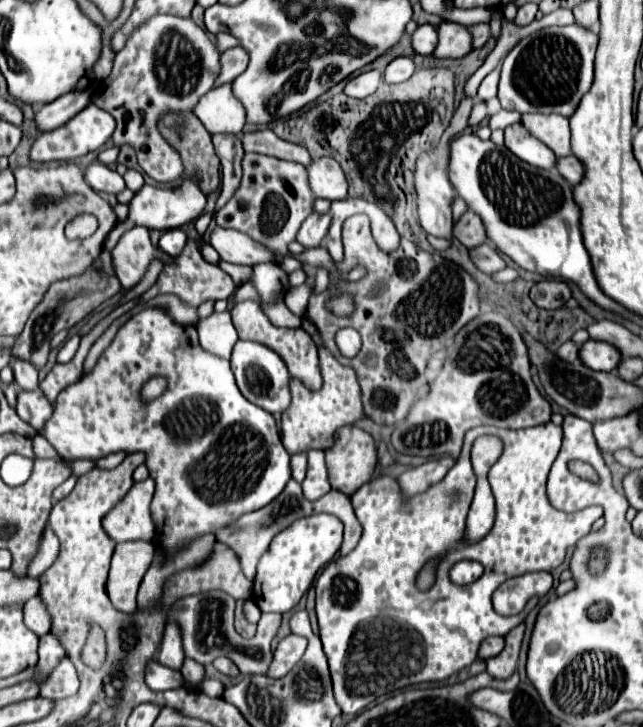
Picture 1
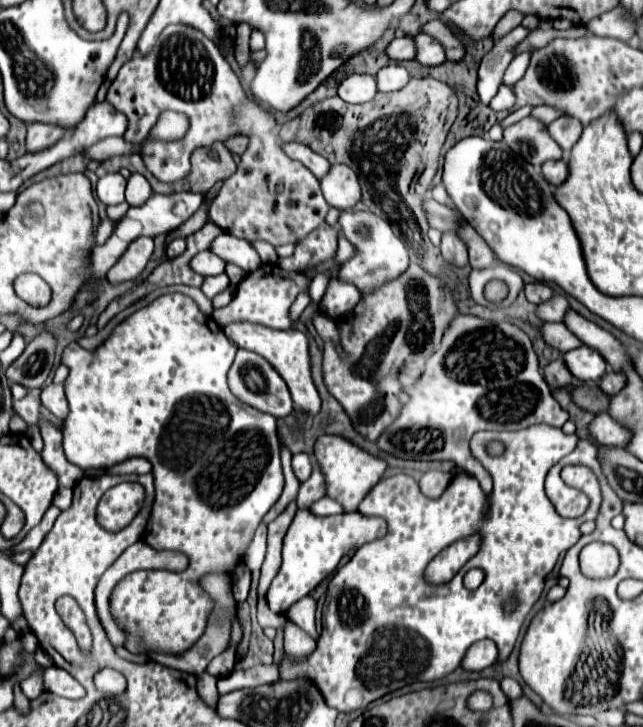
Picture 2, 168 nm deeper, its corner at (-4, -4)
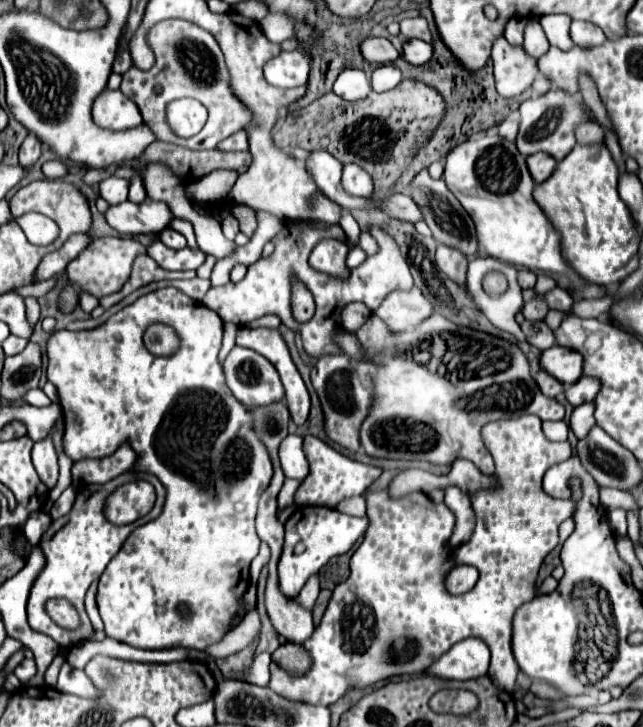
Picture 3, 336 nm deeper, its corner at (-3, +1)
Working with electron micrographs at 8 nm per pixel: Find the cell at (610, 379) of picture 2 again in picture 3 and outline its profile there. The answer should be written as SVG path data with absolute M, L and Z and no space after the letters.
M583 376L579 378L575 384L567 386L565 388L565 398L571 406L581 406L585 402L593 402L597 392L601 388L601 382L595 380L595 378L589 378L589 376Z

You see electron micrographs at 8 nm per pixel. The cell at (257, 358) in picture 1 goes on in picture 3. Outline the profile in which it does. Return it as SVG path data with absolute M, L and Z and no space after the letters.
M235 346L223 362L227 386L245 406L265 406L283 400L283 384L273 364L253 350Z

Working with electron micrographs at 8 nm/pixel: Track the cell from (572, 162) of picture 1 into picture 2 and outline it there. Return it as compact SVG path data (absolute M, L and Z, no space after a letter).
M562 159L560 161L546 161L542 165L542 173L548 181L552 181L552 185L558 187L568 177L568 165Z

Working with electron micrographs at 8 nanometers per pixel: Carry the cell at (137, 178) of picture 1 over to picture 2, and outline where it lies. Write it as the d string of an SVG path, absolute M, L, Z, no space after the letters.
M130 175L128 187L126 187L126 201L130 205L144 205L146 199L152 195L152 187L146 181L144 175Z

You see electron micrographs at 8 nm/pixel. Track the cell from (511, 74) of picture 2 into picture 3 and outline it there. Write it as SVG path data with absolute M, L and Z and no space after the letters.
M531 20L525 28L525 42L523 42L525 50L533 56L533 58L539 58L547 52L549 48L549 40L541 28L541 24L537 20Z

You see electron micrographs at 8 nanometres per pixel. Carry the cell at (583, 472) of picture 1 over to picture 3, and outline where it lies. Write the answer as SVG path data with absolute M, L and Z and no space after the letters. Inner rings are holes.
M525 414L511 420L489 422L483 428L483 440L495 460L499 486L495 490L477 492L471 496L471 504L477 516L477 526L471 540L451 552L445 552L445 542L449 540L455 524L453 512L445 504L431 502L423 492L413 492L405 498L389 498L387 490L369 492L367 516L371 524L361 546L351 556L351 574L333 590L331 602L319 628L305 642L305 648L313 658L313 668L303 676L291 676L277 664L271 664L271 690L289 700L303 700L303 704L331 706L351 688L365 688L389 676L423 674L423 670L427 670L455 642L471 636L479 636L491 650L491 682L507 692L515 690L519 666L511 652L513 614L521 604L533 600L539 566L543 564L545 556L559 544L557 528L573 514L581 492L577 480L571 482L573 498L570 500L555 500L541 490L543 474L551 466L571 458L571 446L569 442L549 442L543 436L541 420L537 416ZM455 564L471 564L479 570L476 586L461 596L451 596L443 586L445 572Z

